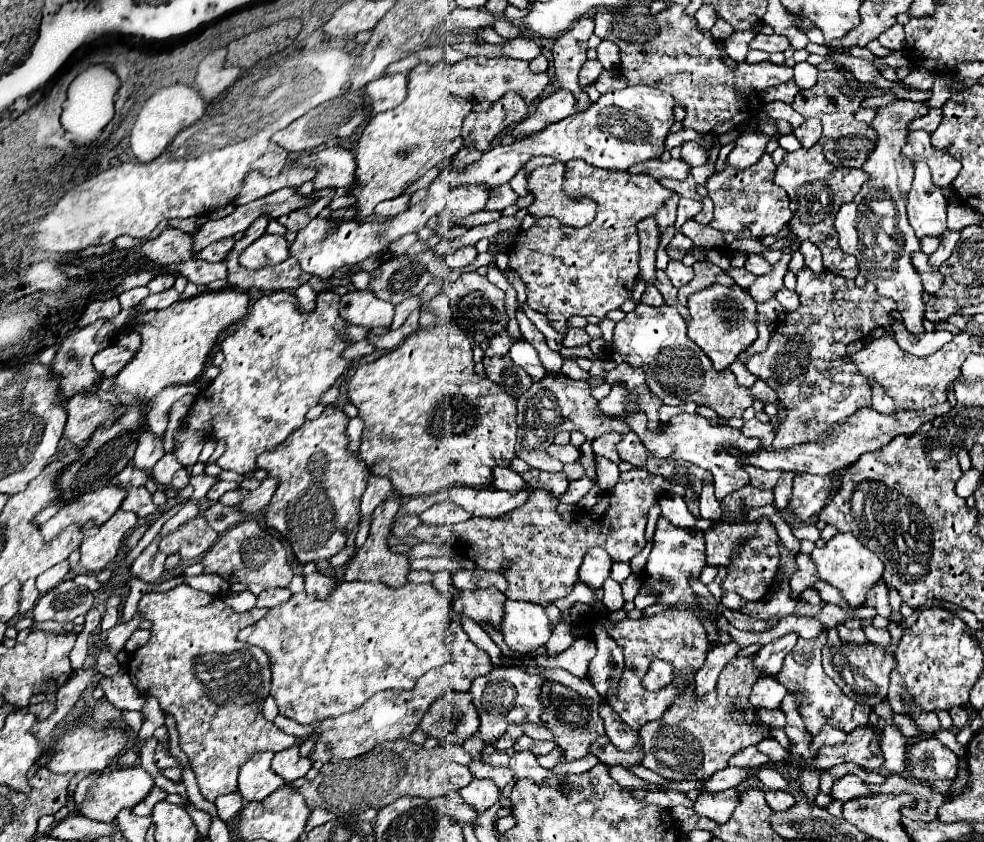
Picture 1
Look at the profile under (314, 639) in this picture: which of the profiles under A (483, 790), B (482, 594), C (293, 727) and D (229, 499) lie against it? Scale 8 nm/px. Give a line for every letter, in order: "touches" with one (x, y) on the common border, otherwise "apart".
A: apart
B: touches (454, 597)
C: touches (295, 720)
D: apart

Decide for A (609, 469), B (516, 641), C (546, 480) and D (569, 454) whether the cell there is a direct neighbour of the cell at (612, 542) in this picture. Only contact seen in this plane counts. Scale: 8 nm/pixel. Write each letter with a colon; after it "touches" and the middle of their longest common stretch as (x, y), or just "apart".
A: touches (615, 484)
B: touches (526, 602)
C: touches (548, 492)
D: apart

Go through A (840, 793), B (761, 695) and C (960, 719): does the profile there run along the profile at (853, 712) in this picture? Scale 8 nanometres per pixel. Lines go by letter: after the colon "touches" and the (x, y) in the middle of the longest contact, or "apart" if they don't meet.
A: apart
B: touches (781, 683)
C: apart

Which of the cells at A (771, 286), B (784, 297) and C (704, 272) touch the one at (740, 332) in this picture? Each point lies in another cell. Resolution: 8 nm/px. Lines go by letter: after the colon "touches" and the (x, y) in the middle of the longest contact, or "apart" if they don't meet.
A: touches (751, 295)
B: apart
C: touches (711, 286)

